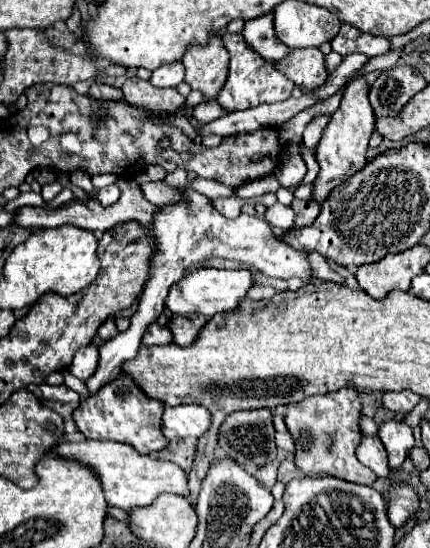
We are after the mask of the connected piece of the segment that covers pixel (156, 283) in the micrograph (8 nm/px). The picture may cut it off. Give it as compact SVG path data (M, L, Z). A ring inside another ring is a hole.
M185 187L177 189L183 197L181 201L173 205L163 205L159 211L153 215L153 235L157 243L157 251L153 257L153 271L149 281L145 283L145 289L139 297L139 307L135 315L131 317L131 325L127 331L121 331L107 343L99 347L99 367L97 371L87 379L89 393L93 395L99 391L105 383L113 381L121 369L123 363L129 359L135 359L141 347L141 337L145 329L157 321L157 317L163 313L163 301L173 283L177 283L183 273L189 267L199 265L201 261L207 261L211 257L223 257L223 259L233 259L249 265L255 271L261 271L263 275L269 277L279 277L279 279L289 279L289 277L301 277L305 283L311 283L311 269L307 263L307 253L293 249L289 243L279 241L275 233L271 231L271 225L263 217L251 217L241 213L235 219L227 219L221 215L213 201L199 191Z

